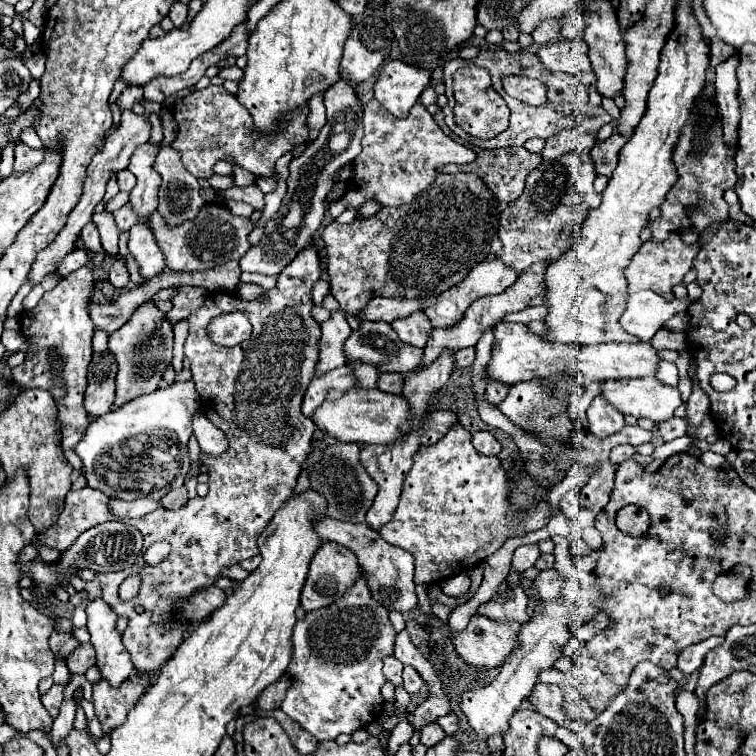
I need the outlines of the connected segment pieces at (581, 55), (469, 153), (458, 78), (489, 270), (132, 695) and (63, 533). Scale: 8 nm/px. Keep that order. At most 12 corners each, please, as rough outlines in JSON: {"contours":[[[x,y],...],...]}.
{"contours":[[[583,39],[547,43],[537,57],[549,71],[567,71],[601,107],[589,47]],[[371,99],[363,151],[329,213],[411,203],[439,167],[471,163],[417,103]],[[477,65],[455,73],[455,123],[477,139],[507,129],[507,103]],[[491,257],[423,313],[453,327],[475,299],[497,295],[517,273]],[[133,675],[119,689],[93,685],[103,735],[125,721],[143,695],[149,675]],[[98,489],[69,491],[57,523],[41,531],[65,551],[89,527],[121,520]]]}

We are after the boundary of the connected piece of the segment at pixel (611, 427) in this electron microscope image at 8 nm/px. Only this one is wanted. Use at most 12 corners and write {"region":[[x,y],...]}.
{"region":[[601,395],[591,401],[589,431],[601,439],[621,431],[623,415]]}

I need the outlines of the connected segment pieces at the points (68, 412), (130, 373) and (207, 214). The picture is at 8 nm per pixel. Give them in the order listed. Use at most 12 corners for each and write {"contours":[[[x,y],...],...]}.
{"contours":[[[63,277],[23,311],[23,387],[53,395],[63,449],[89,419],[83,409],[95,277]],[[153,299],[109,337],[115,405],[159,389],[173,325]],[[207,203],[151,229],[173,271],[205,271],[249,251],[253,223]]]}

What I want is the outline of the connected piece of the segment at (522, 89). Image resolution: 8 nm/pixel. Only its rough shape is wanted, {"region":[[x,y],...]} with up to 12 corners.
{"region":[[507,75],[505,93],[539,107],[547,99],[537,79]]}

